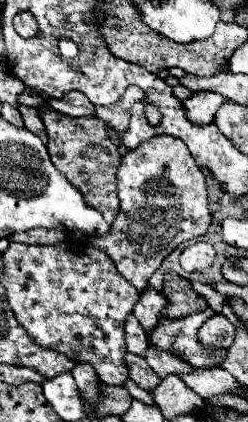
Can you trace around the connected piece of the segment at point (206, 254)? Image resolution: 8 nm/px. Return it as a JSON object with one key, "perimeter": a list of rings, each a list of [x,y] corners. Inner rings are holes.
{"perimeter":[[[193,243],[193,245],[185,247],[185,251],[179,257],[179,263],[187,273],[195,273],[195,271],[207,271],[213,265],[215,257],[217,257],[217,253],[215,253],[213,245]]]}

